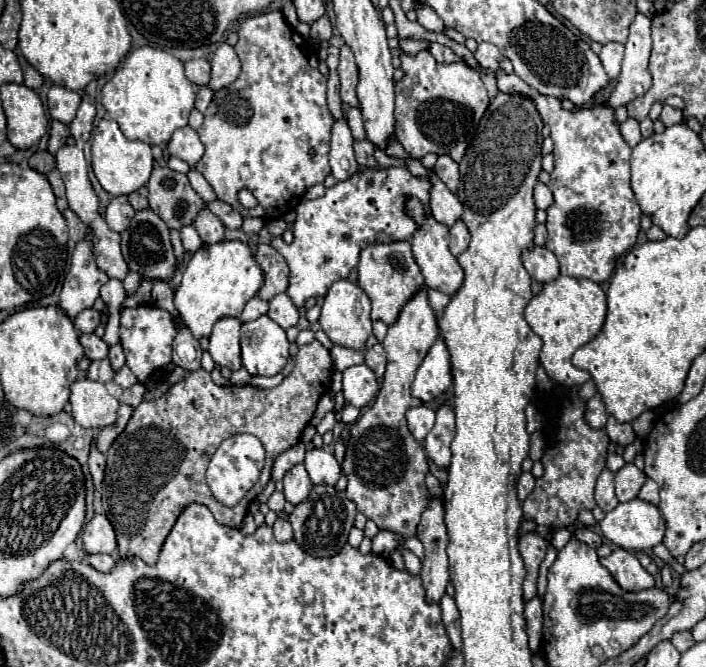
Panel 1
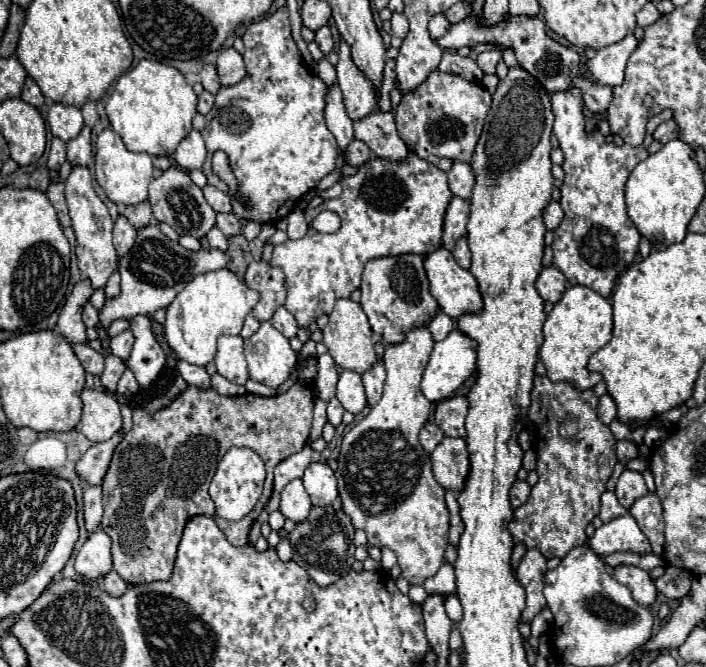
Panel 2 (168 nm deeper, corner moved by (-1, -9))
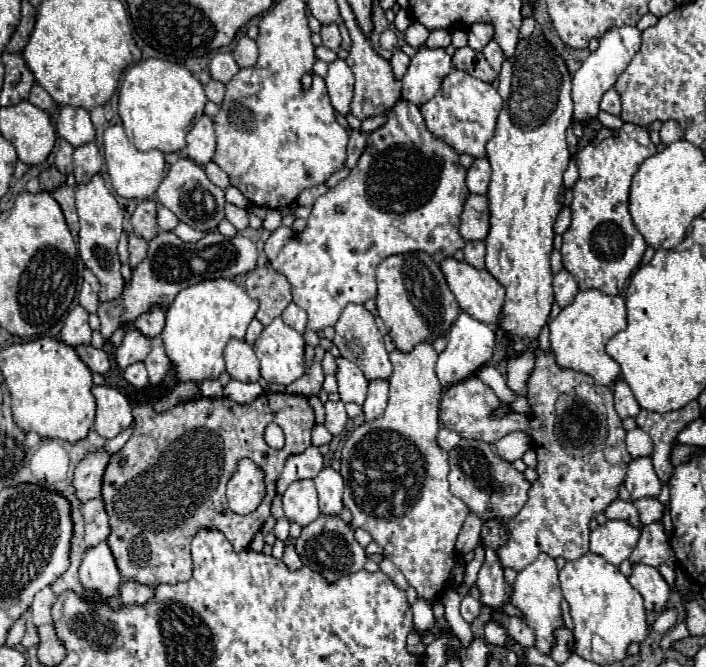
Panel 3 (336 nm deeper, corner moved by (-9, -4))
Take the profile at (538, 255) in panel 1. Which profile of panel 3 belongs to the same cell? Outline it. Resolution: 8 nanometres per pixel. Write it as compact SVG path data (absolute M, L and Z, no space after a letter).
M566 269L558 271L554 275L554 297L556 297L556 303L560 307L566 307L566 305L570 305L574 301L576 293L578 293L578 285L576 285L574 277Z

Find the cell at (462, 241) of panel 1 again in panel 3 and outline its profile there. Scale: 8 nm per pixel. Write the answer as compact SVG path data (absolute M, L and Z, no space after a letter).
M468 241L464 247L464 261L476 269L484 269L484 255L486 247L482 241Z

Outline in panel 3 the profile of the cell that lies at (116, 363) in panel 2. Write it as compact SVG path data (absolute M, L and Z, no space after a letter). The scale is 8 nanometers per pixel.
M130 329L124 337L124 341L116 349L116 363L118 363L120 371L124 371L132 363L144 361L144 357L148 355L148 345L150 345L148 337Z

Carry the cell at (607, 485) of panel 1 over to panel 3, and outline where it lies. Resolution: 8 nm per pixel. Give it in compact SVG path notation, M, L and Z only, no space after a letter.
M624 499L612 501L612 505L606 509L606 517L608 519L624 519L624 521L640 527L638 511L636 511L636 507L634 507L632 501L624 501Z

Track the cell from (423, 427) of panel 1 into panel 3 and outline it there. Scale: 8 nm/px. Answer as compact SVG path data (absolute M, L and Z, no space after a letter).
M440 427L440 431L438 431L438 445L440 445L444 451L454 449L454 447L458 445L458 441L460 441L460 435L458 435L456 431L446 429L446 427Z

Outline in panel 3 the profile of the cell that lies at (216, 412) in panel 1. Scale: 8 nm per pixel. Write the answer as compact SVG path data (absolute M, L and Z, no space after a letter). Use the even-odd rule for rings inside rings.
M262 393L256 401L248 405L234 403L226 397L200 397L180 403L164 413L154 413L150 405L136 405L132 415L136 421L134 433L126 441L126 445L110 457L108 469L104 473L102 499L110 515L108 545L112 549L122 577L150 587L156 587L160 583L174 585L192 577L190 541L204 527L222 531L236 551L246 549L252 537L262 529L264 521L270 517L270 503L276 495L276 479L282 473L286 457L302 453L310 447L310 431L316 425L314 409L310 407L308 397L292 393ZM268 423L278 423L282 427L286 435L284 449L278 451L264 443L264 429ZM242 457L250 457L252 461L256 461L256 465L266 471L266 495L262 499L262 505L248 515L236 515L226 503L226 483Z

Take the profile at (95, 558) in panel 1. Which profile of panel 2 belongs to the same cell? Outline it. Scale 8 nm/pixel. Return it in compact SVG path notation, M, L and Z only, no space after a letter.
M112 570L112 572L108 572L108 574L102 578L102 588L104 588L108 594L112 594L112 596L120 596L120 594L124 594L124 590L128 588L128 584Z

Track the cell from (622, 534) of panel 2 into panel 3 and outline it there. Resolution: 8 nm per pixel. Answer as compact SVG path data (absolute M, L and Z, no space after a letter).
M606 521L590 533L590 551L602 555L612 565L620 565L624 559L628 559L638 539L640 529L628 521Z

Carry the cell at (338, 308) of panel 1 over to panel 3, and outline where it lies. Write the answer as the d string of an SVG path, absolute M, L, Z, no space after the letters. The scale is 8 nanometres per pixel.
M348 303L338 319L338 323L334 325L336 329L336 335L332 339L332 343L340 349L340 355L346 357L348 361L356 363L366 379L376 379L376 377L390 377L392 373L392 365L390 365L390 359L388 359L388 351L384 347L384 337L382 333L378 331L376 323L374 323L374 315L364 309L364 305L358 305L358 303Z

